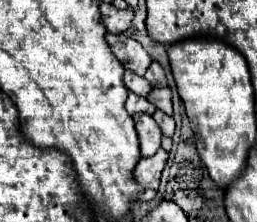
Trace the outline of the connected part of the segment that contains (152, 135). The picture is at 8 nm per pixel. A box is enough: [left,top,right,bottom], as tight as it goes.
[132,113,162,157]

